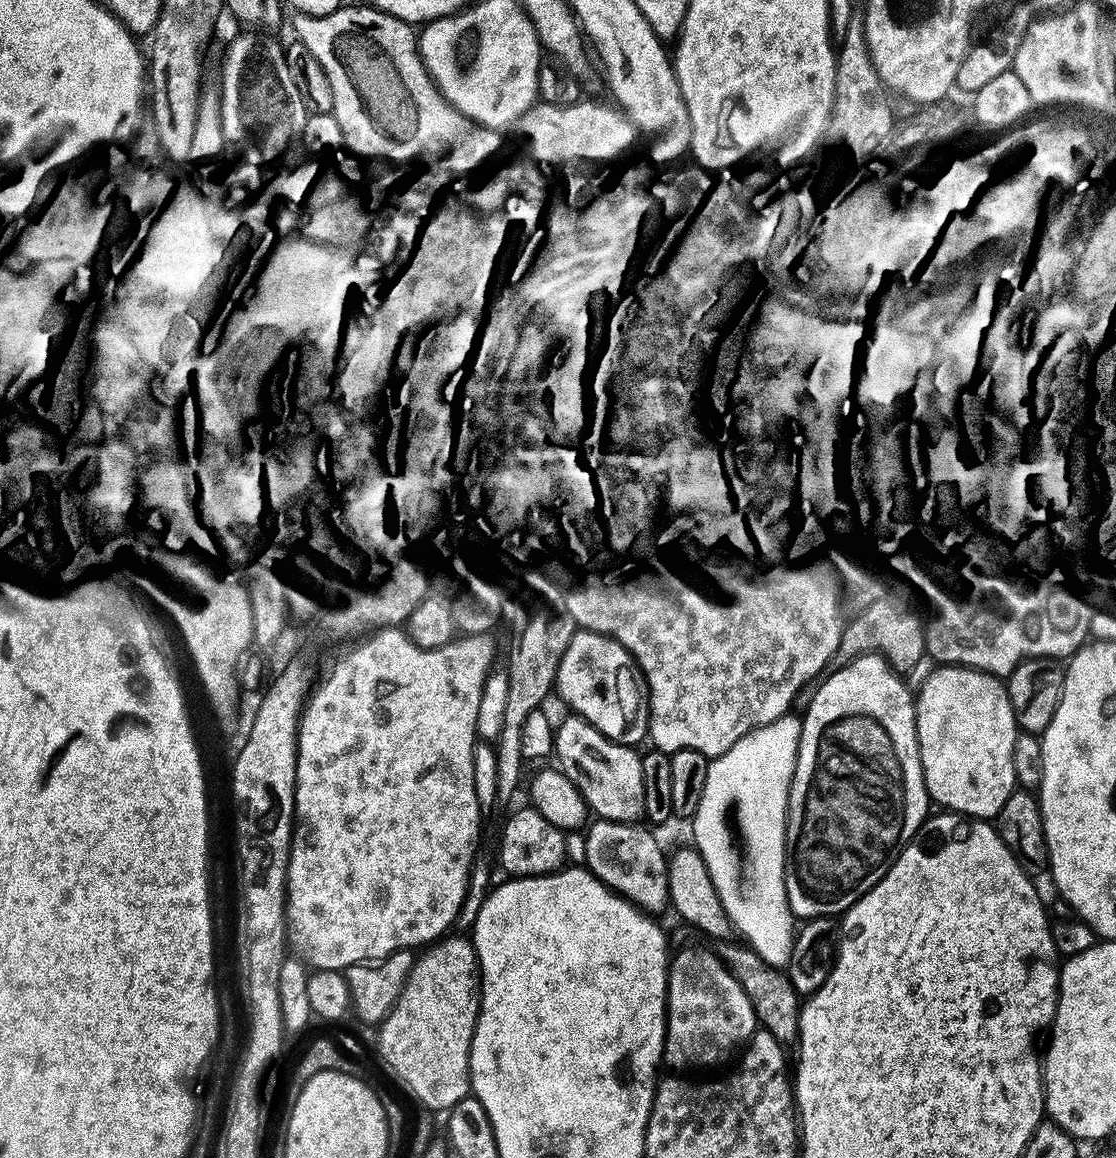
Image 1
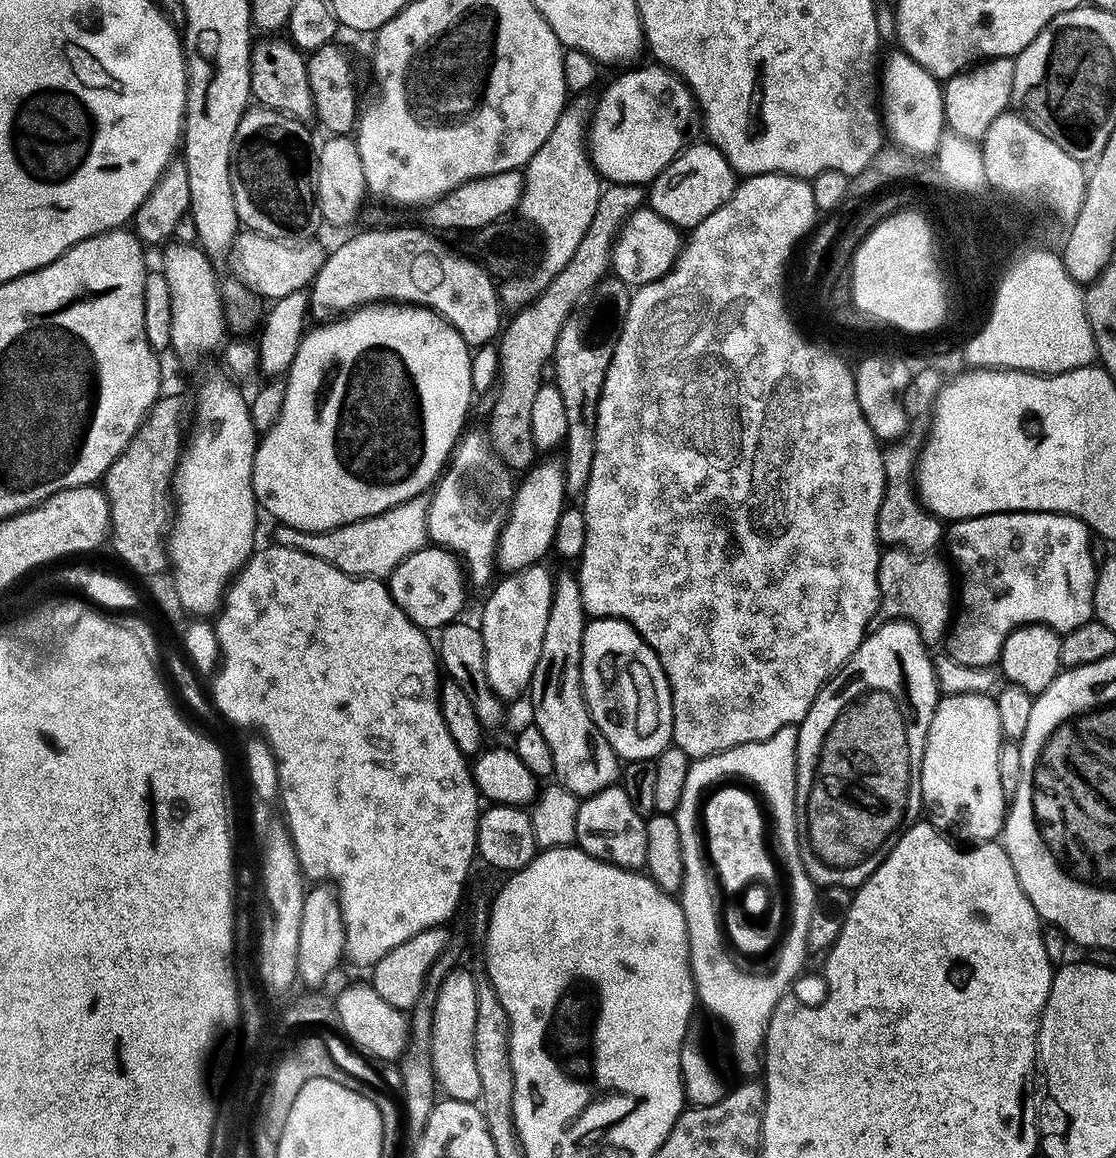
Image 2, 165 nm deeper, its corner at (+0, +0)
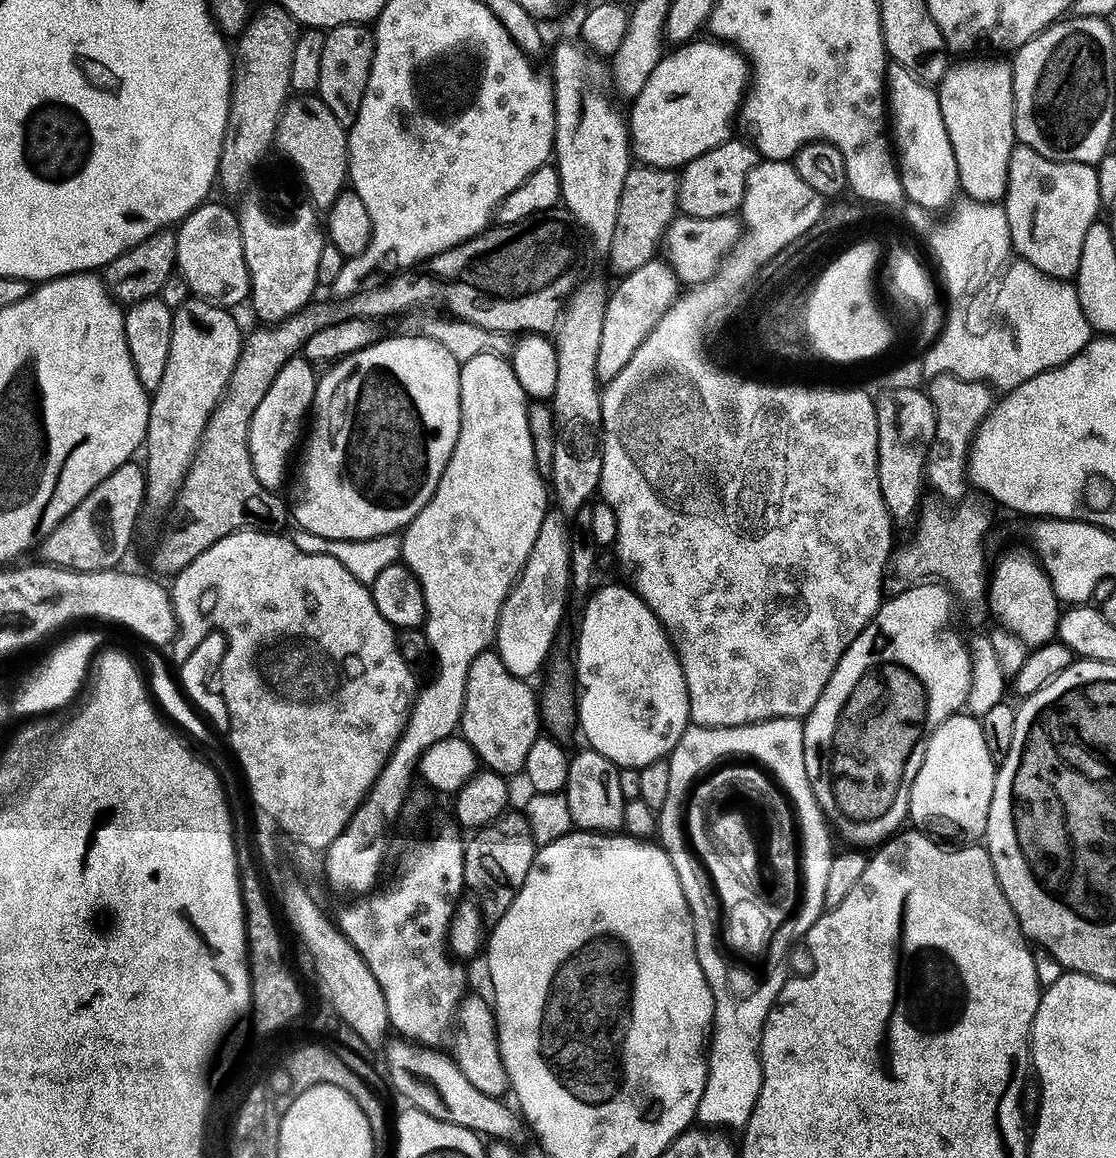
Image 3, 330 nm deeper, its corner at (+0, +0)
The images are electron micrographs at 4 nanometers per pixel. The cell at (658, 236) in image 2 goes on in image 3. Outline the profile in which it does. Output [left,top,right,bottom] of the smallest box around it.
[662,215,742,286]

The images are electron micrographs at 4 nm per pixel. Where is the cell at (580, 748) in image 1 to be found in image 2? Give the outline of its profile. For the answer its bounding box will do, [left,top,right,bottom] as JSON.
[530,572,622,798]

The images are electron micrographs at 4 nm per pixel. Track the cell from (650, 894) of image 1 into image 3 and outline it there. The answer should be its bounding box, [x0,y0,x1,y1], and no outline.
[563,747,624,834]

